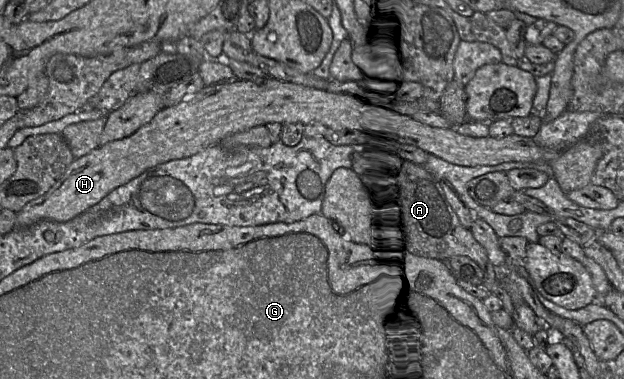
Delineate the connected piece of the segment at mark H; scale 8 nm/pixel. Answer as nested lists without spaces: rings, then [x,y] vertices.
[[[234,78],[230,81],[204,86],[199,92],[182,101],[174,105],[164,106],[148,123],[141,126],[132,135],[99,145],[87,155],[75,158],[63,176],[47,193],[30,201],[17,213],[16,228],[26,228],[42,220],[61,223],[70,221],[100,202],[112,190],[126,184],[148,169],[169,160],[189,157],[209,146],[218,144],[227,135],[258,125],[266,125],[270,122],[280,124],[319,122],[327,128],[335,130],[359,128],[409,142],[421,151],[429,152],[447,162],[462,166],[497,165],[504,162],[545,162],[552,167],[553,177],[565,193],[591,183],[596,165],[603,156],[599,143],[587,138],[579,140],[565,150],[557,151],[539,145],[532,137],[525,137],[515,133],[505,137],[492,137],[489,135],[486,137],[473,137],[458,133],[452,127],[434,127],[423,123],[408,115],[406,109],[391,107],[354,95],[328,92],[273,78],[267,78],[261,84]]]

